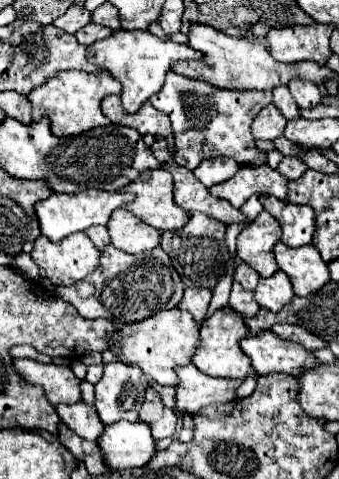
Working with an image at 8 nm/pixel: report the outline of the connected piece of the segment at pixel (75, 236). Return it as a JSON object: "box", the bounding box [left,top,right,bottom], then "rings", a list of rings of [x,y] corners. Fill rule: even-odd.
{"box":[30,233,102,287],"rings":[[[72,233],[68,239],[58,243],[40,235],[34,241],[30,255],[38,267],[46,269],[46,277],[54,285],[70,287],[96,271],[102,253],[86,233]]]}

